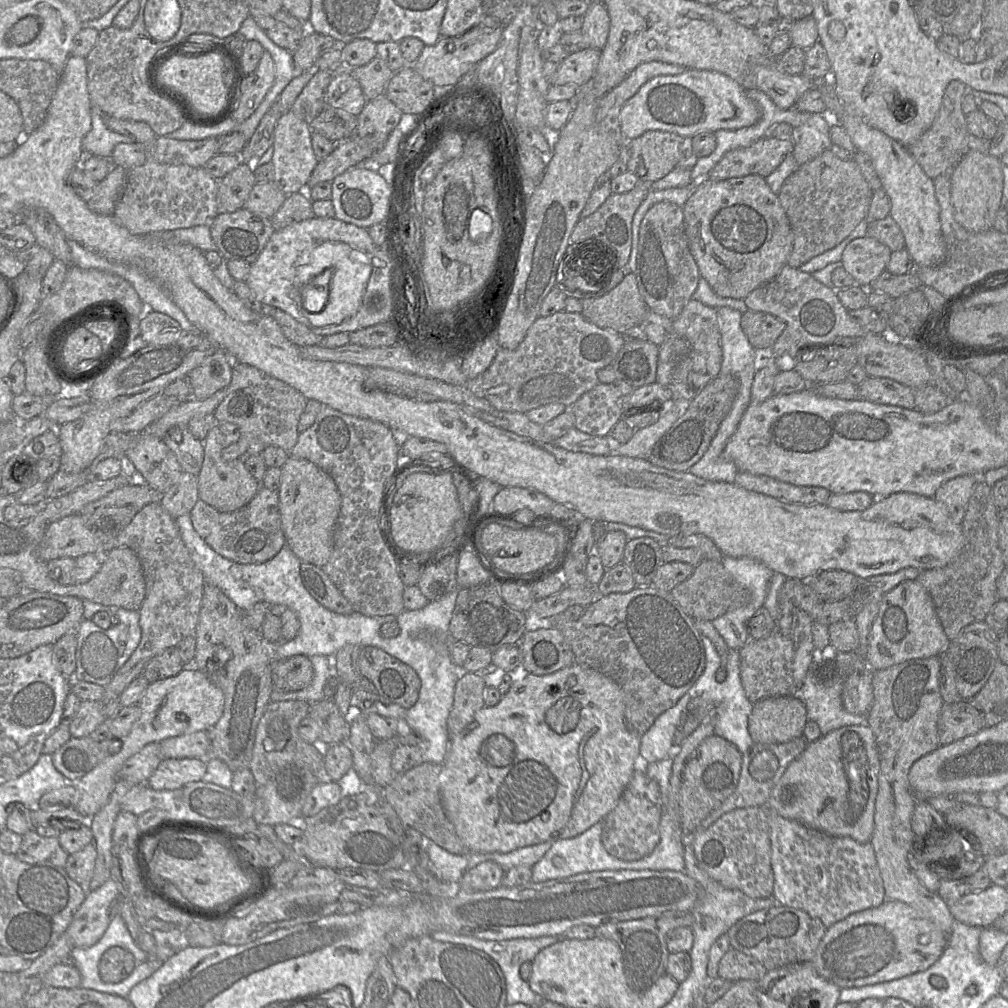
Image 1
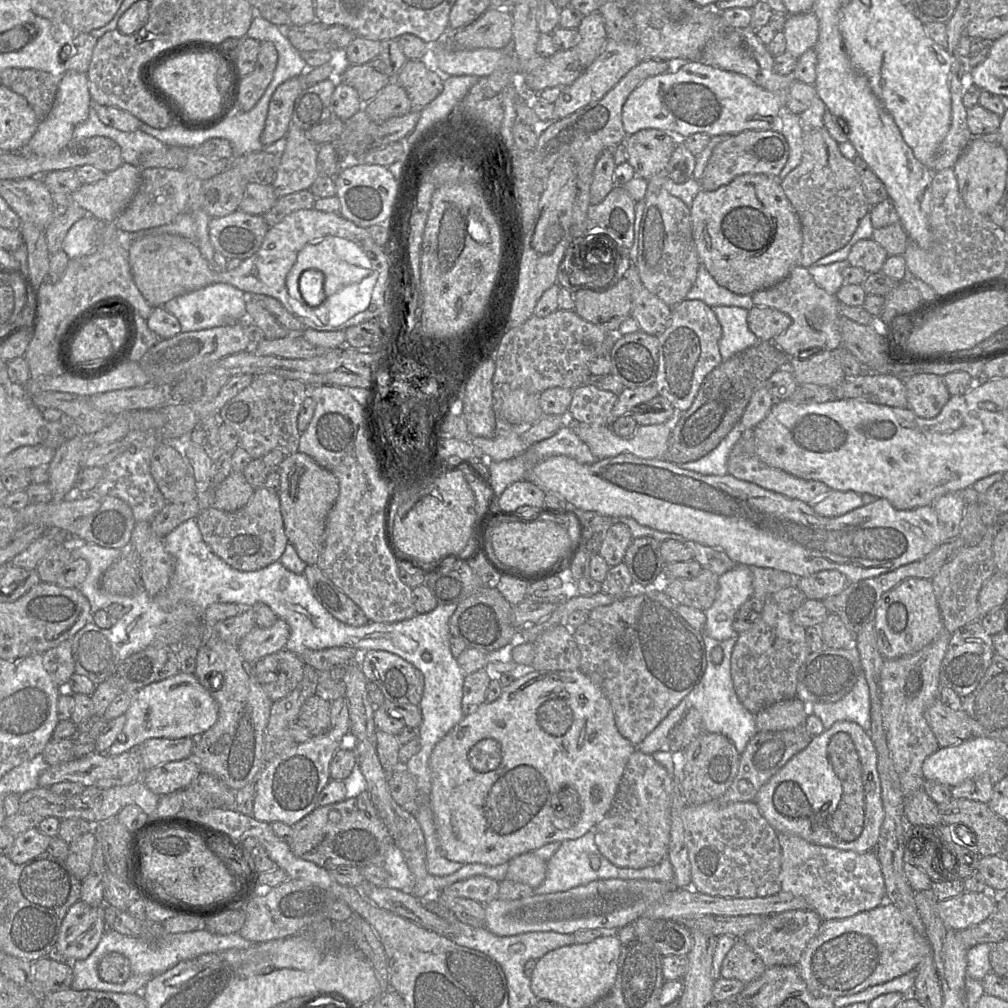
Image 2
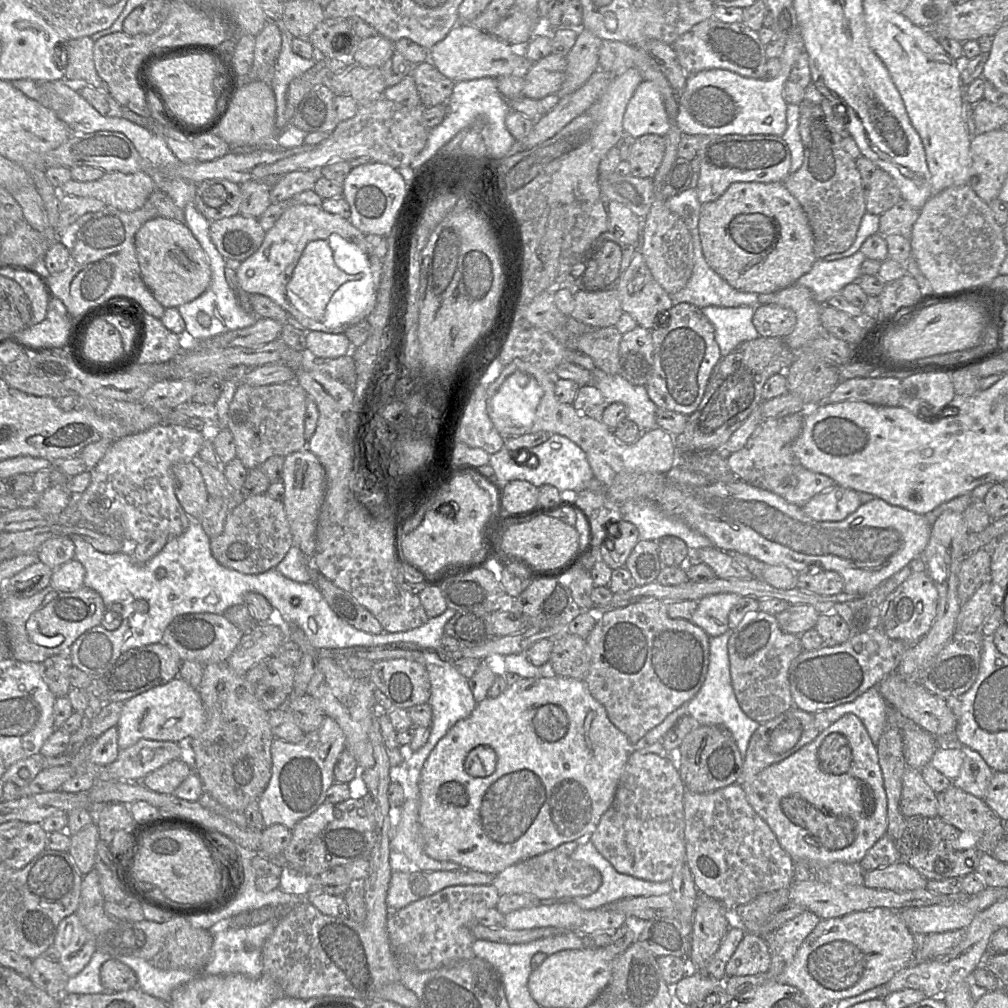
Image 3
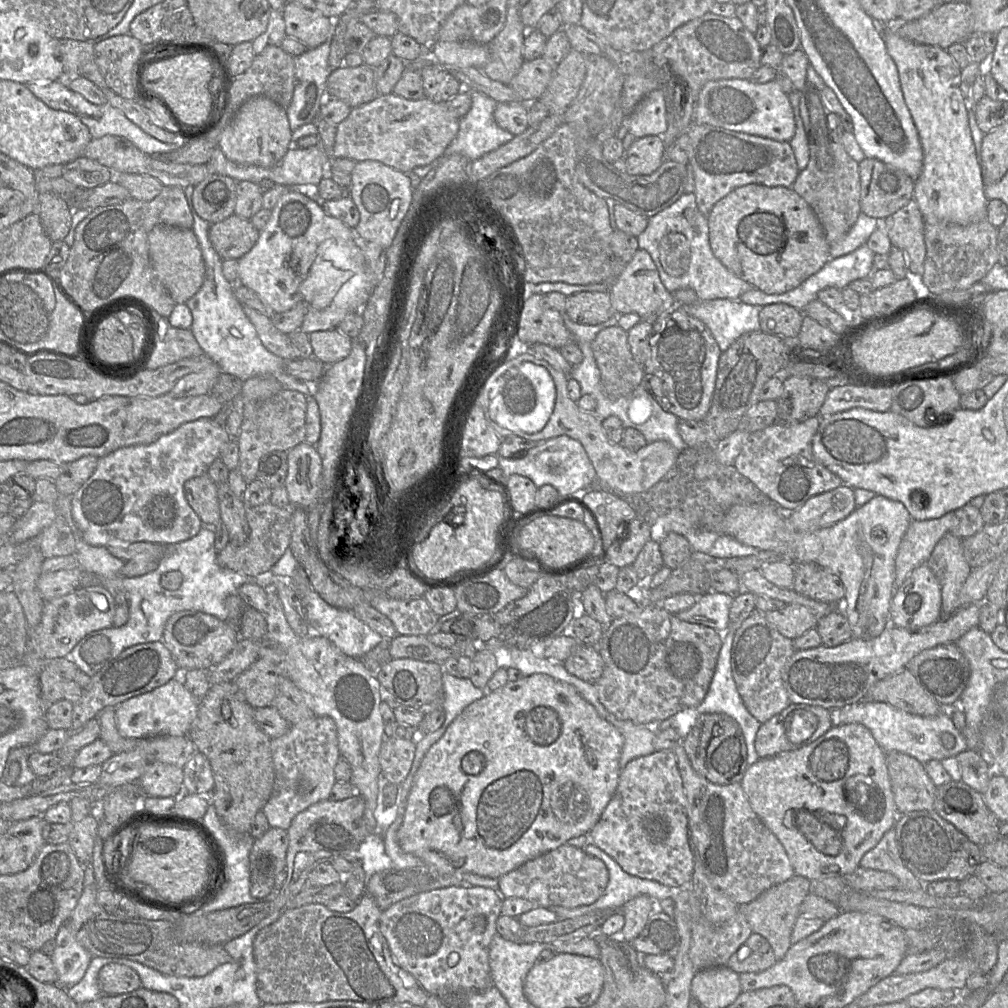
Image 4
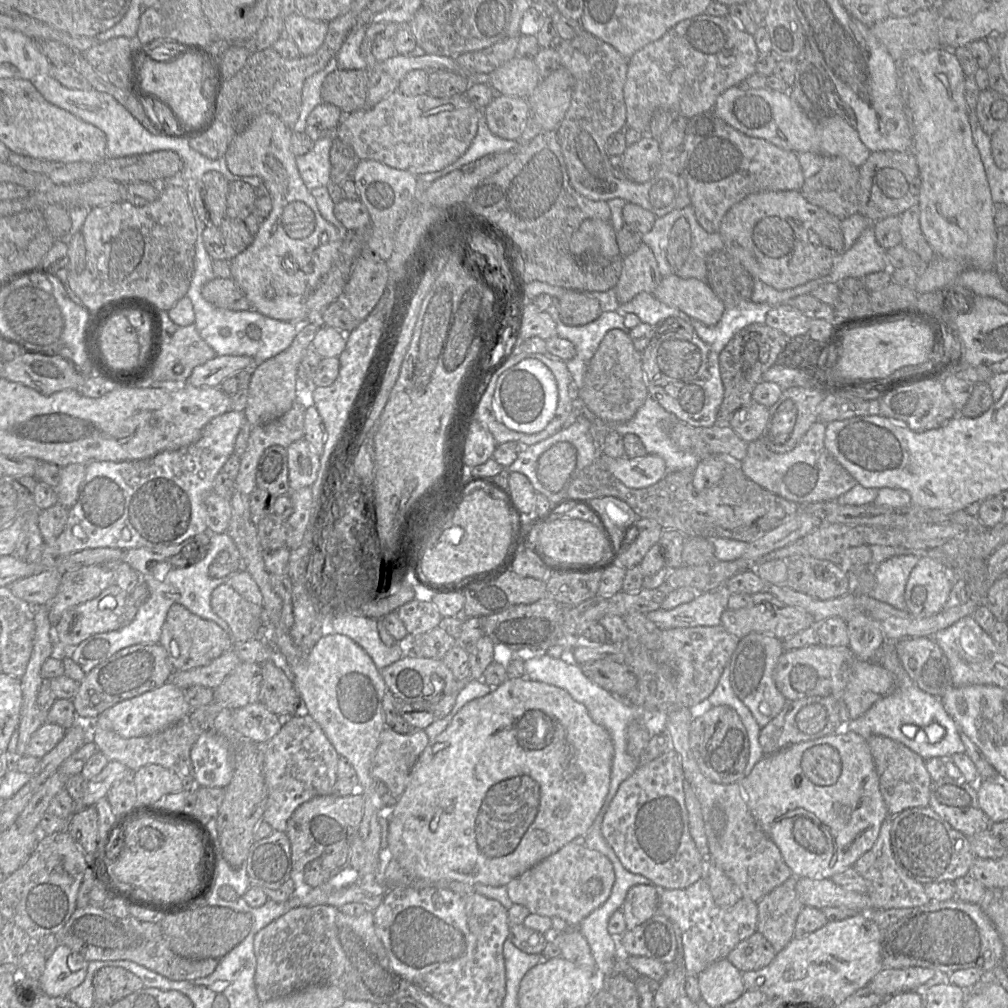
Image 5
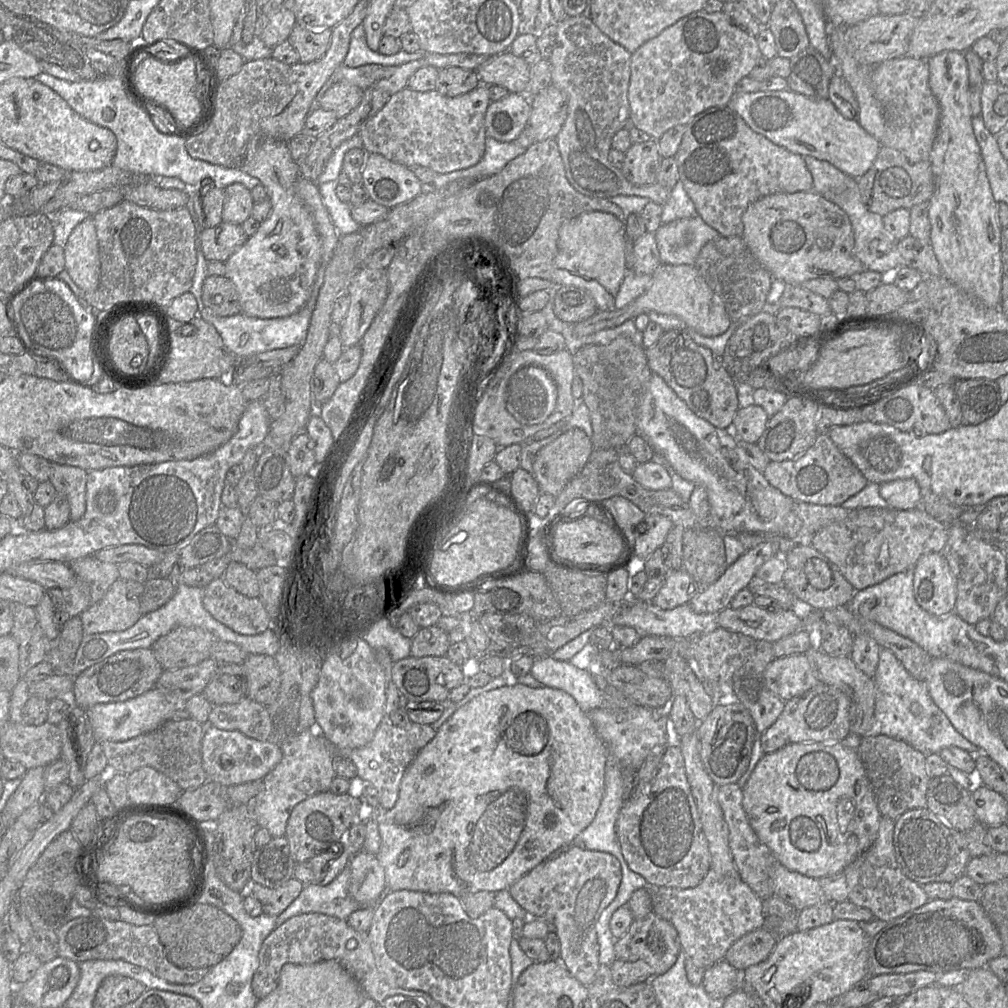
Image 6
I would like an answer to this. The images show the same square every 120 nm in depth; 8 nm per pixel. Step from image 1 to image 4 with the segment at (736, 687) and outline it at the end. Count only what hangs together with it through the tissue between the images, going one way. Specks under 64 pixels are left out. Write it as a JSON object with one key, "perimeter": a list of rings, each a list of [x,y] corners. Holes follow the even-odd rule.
{"perimeter":[[[730,626],[725,632],[723,632],[723,643],[719,652],[713,679],[705,698],[700,705],[696,707],[696,709],[700,714],[723,713],[735,719],[741,728],[745,740],[747,747],[747,765],[749,767],[759,760],[759,756],[755,750],[755,738],[761,723],[748,712],[737,691],[736,684],[732,676],[731,648],[733,635],[733,630]]]}

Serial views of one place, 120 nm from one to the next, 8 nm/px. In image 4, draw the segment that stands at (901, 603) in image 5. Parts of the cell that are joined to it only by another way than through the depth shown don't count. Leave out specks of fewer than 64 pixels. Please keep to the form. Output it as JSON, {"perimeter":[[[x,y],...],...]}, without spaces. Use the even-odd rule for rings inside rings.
{"perimeter":[[[951,511],[936,519],[912,520],[896,556],[894,591],[914,568],[927,564],[936,543],[954,526],[954,519],[955,511]]]}

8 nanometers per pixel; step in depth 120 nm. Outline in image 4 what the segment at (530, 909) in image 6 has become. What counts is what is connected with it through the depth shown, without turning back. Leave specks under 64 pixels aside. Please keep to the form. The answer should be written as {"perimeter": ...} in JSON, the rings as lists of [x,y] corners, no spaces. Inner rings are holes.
{"perimeter":[[[563,844],[497,880],[502,898],[527,899],[543,908],[550,906],[576,908],[592,904],[604,894],[609,882],[609,872],[599,858],[587,854],[581,848]]]}

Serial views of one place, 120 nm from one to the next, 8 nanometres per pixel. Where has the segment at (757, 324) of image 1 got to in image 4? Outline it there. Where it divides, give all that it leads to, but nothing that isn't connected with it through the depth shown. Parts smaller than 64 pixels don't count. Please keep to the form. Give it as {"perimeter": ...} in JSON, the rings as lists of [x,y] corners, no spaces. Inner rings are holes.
{"perimeter":[[[783,303],[765,305],[759,312],[760,331],[787,340],[797,339],[803,320],[802,311]]]}

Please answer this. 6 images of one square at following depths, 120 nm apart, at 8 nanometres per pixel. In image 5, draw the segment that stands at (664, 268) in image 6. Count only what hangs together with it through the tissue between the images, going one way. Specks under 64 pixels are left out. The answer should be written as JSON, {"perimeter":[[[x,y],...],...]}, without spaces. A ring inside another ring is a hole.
{"perimeter":[[[664,276],[652,294],[706,326],[716,325],[726,309],[708,283],[696,278]]]}

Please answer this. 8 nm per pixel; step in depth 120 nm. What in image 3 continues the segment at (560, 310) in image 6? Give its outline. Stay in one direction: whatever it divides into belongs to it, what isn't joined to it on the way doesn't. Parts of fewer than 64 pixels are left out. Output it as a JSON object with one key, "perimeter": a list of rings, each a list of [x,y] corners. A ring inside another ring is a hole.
{"perimeter":[[[575,289],[574,308],[570,316],[593,328],[615,326],[623,313],[618,292],[606,290]]]}

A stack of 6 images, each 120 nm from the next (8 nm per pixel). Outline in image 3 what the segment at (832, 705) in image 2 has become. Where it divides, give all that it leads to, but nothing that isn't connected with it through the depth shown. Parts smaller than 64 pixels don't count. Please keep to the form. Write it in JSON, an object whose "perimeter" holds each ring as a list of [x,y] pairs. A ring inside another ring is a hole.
{"perimeter":[[[871,687],[854,701],[829,708],[825,711],[832,724],[847,714],[857,716],[867,729],[871,740],[877,746],[881,735],[886,729],[891,707],[880,695],[878,687]]]}

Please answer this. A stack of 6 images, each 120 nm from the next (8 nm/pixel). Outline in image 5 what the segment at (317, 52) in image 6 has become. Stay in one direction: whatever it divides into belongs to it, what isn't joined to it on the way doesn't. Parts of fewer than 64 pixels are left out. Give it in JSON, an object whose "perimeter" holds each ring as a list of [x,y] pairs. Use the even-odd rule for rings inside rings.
{"perimeter":[[[299,12],[284,18],[284,35],[296,44],[304,56],[314,54],[321,47],[327,31],[327,22],[306,18]]]}

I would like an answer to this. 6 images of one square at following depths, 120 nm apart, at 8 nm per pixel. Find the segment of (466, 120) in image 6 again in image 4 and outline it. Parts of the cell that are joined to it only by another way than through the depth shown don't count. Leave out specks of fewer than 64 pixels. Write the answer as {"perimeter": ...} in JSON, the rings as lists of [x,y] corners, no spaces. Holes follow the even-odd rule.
{"perimeter":[[[394,93],[379,95],[368,103],[352,108],[348,117],[336,126],[335,144],[330,158],[349,158],[356,162],[374,160],[408,173],[443,155],[458,134],[460,119],[448,109],[445,102],[434,102],[427,97],[409,100]]]}

